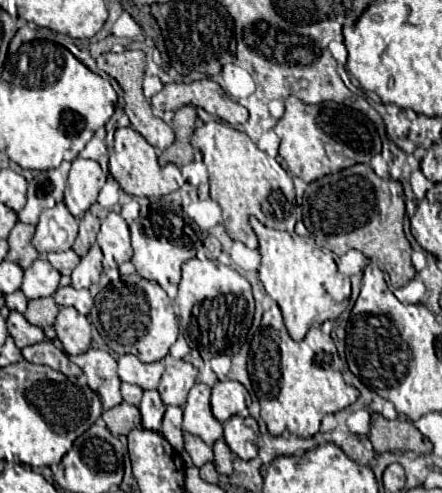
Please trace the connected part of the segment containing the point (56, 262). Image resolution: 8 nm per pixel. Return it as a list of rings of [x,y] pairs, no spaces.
[[[65,250],[65,252],[49,252],[47,260],[51,262],[53,268],[57,268],[61,274],[71,274],[73,268],[79,264],[79,256],[73,250]]]

